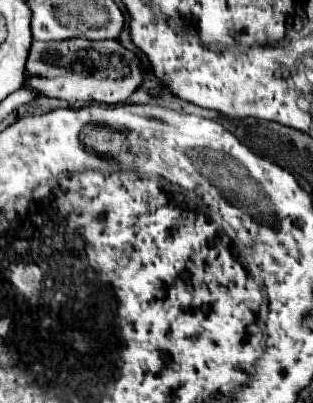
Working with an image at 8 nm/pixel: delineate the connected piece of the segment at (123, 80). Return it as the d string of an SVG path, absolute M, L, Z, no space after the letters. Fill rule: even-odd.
M66 39L66 41L32 41L28 59L28 87L40 95L66 99L66 101L98 101L116 105L138 89L144 79L144 69L138 57L124 49L118 41L90 41L90 39Z

